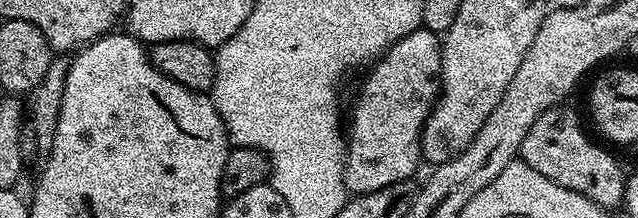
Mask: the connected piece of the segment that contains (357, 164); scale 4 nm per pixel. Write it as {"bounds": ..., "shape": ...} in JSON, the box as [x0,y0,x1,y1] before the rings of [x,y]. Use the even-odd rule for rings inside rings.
{"bounds":[344,27,442,196],"shape":[[[418,27],[406,34],[398,42],[388,47],[388,51],[367,69],[368,77],[360,84],[352,117],[346,120],[346,151],[344,154],[344,186],[349,193],[361,196],[382,186],[394,186],[394,182],[412,180],[416,167],[422,164],[420,155],[420,135],[424,124],[432,115],[436,97],[440,94],[440,53],[442,40],[437,33],[426,27]]]}

